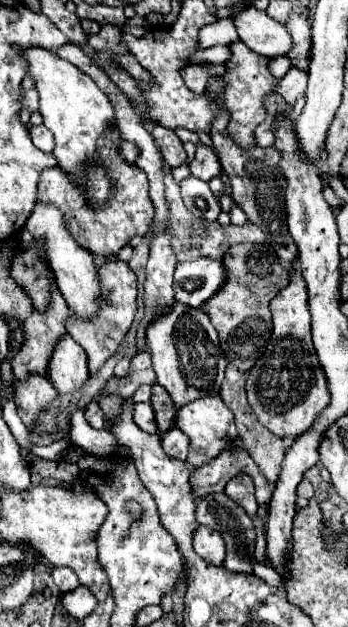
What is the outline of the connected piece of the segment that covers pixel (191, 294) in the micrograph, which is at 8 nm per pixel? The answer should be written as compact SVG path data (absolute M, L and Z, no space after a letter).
M198 259L198 261L182 261L176 265L174 273L174 297L178 303L200 307L208 301L224 283L226 271L222 261Z

